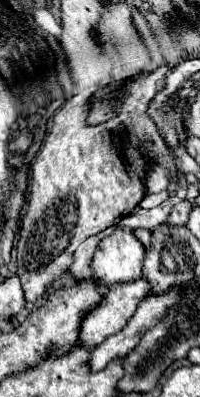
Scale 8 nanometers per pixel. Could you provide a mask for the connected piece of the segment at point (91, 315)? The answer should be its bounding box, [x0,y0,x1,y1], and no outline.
[78,279,146,349]

